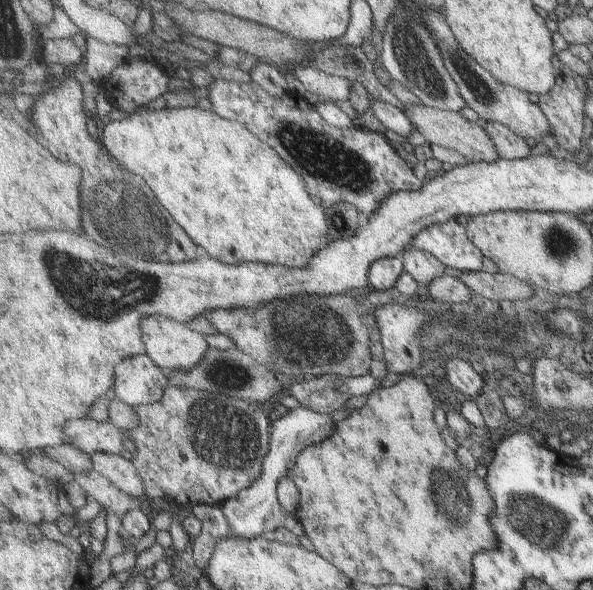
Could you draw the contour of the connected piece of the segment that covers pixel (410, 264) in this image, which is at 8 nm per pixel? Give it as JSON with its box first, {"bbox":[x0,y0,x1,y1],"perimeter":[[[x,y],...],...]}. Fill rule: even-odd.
{"bbox":[401,248,449,290],"perimeter":[[[408,248],[401,258],[404,262],[405,271],[412,274],[412,277],[424,290],[436,278],[440,278],[449,272],[434,254],[420,250],[420,248]]]}

